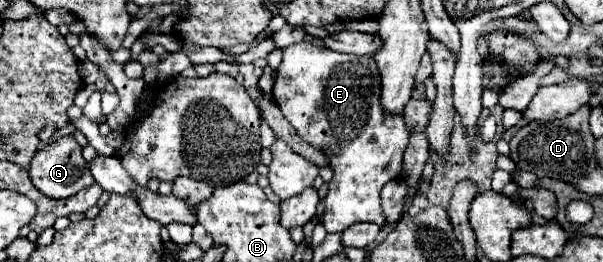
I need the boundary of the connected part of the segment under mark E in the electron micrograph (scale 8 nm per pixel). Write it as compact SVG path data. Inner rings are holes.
M310 42L290 44L284 48L284 60L276 70L276 82L272 96L282 116L294 126L294 130L314 148L328 154L333 180L328 183L324 199L325 210L322 223L326 232L344 232L356 222L374 222L384 226L384 214L380 208L380 190L386 182L400 176L402 154L410 134L406 132L402 118L384 118L380 110L380 74L374 58L356 58L352 54L330 52Z

